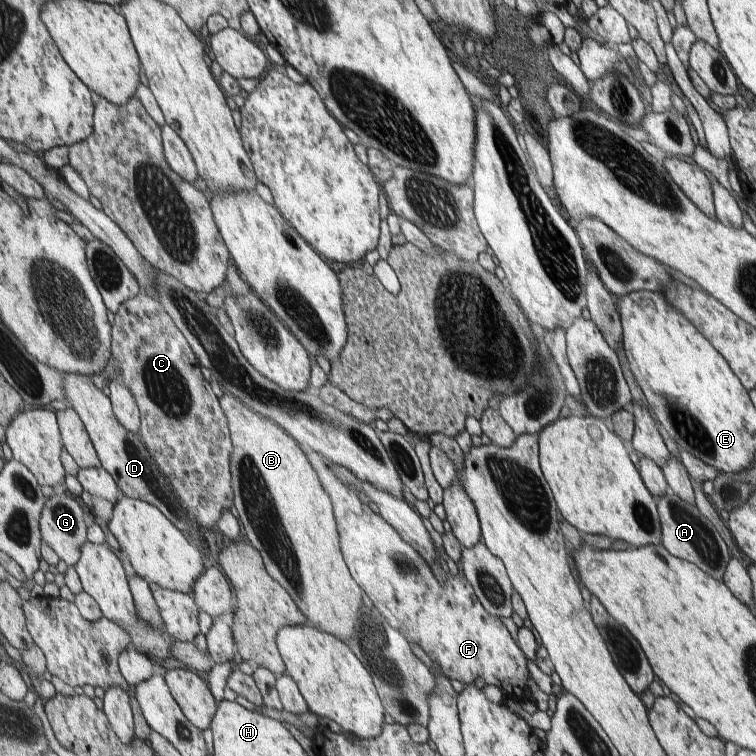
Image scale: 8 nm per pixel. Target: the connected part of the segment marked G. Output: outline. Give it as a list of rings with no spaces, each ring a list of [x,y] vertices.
[[[63,491],[60,496],[53,495],[46,502],[42,512],[42,537],[69,566],[74,567],[81,558],[83,545],[88,541],[88,525],[90,523],[88,509],[81,499]]]

